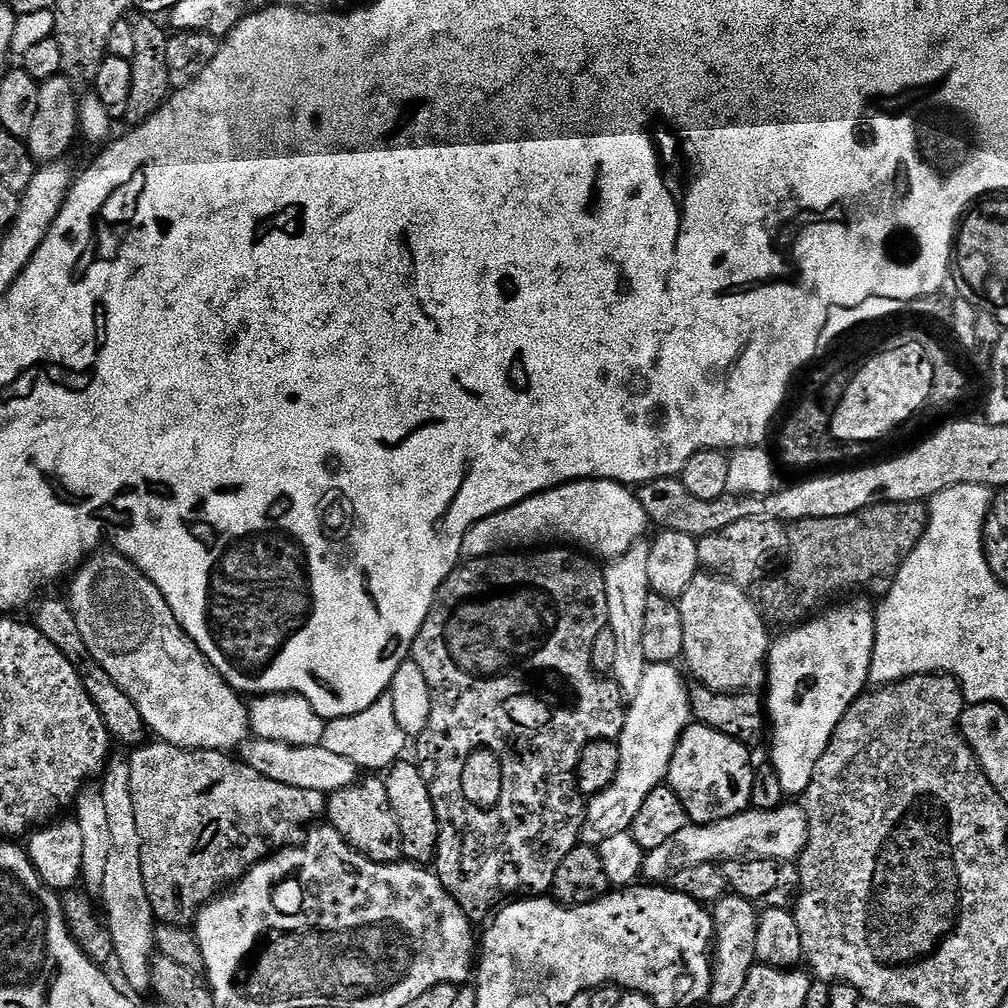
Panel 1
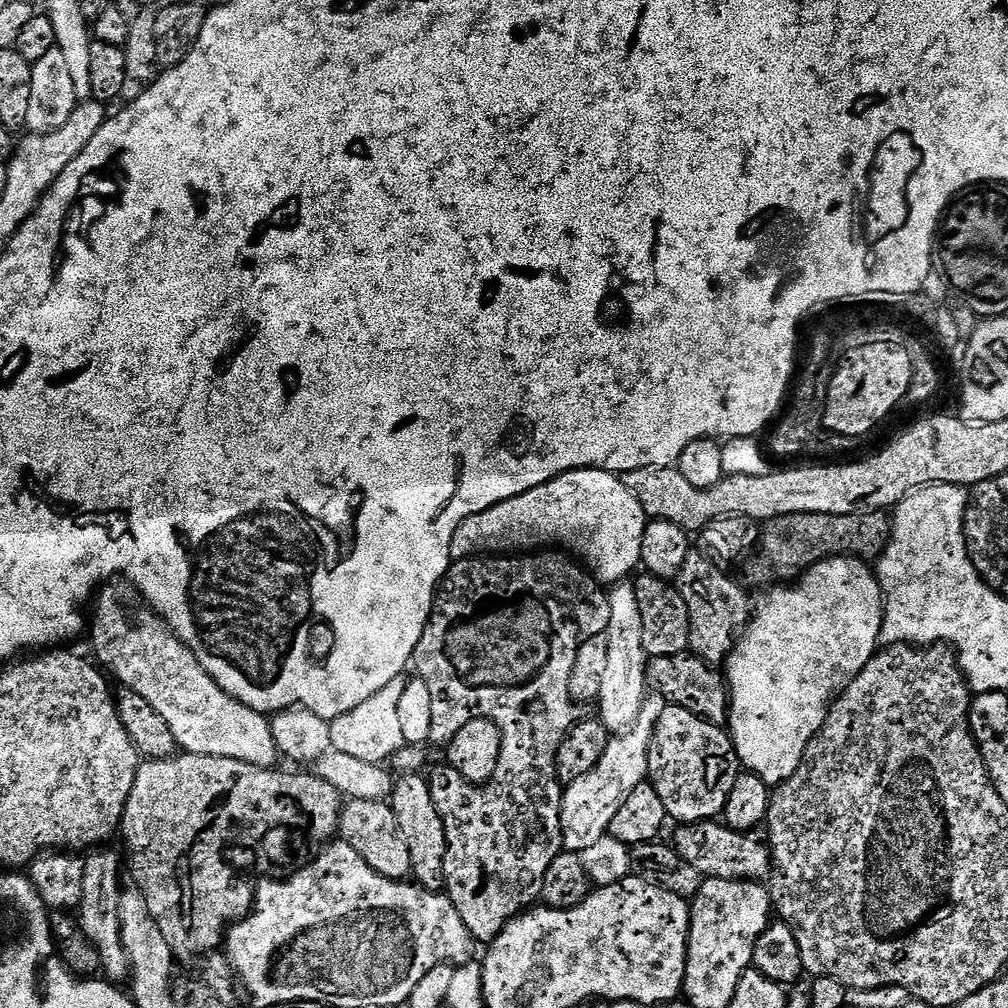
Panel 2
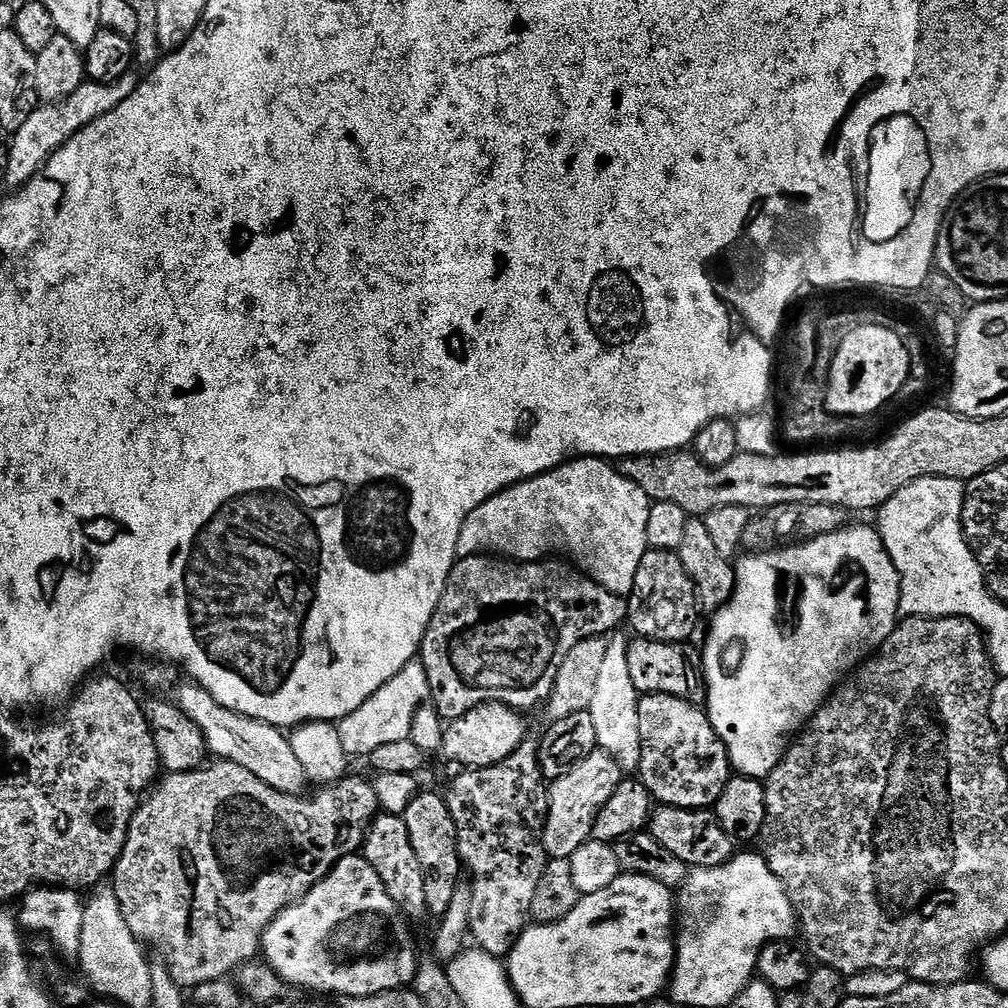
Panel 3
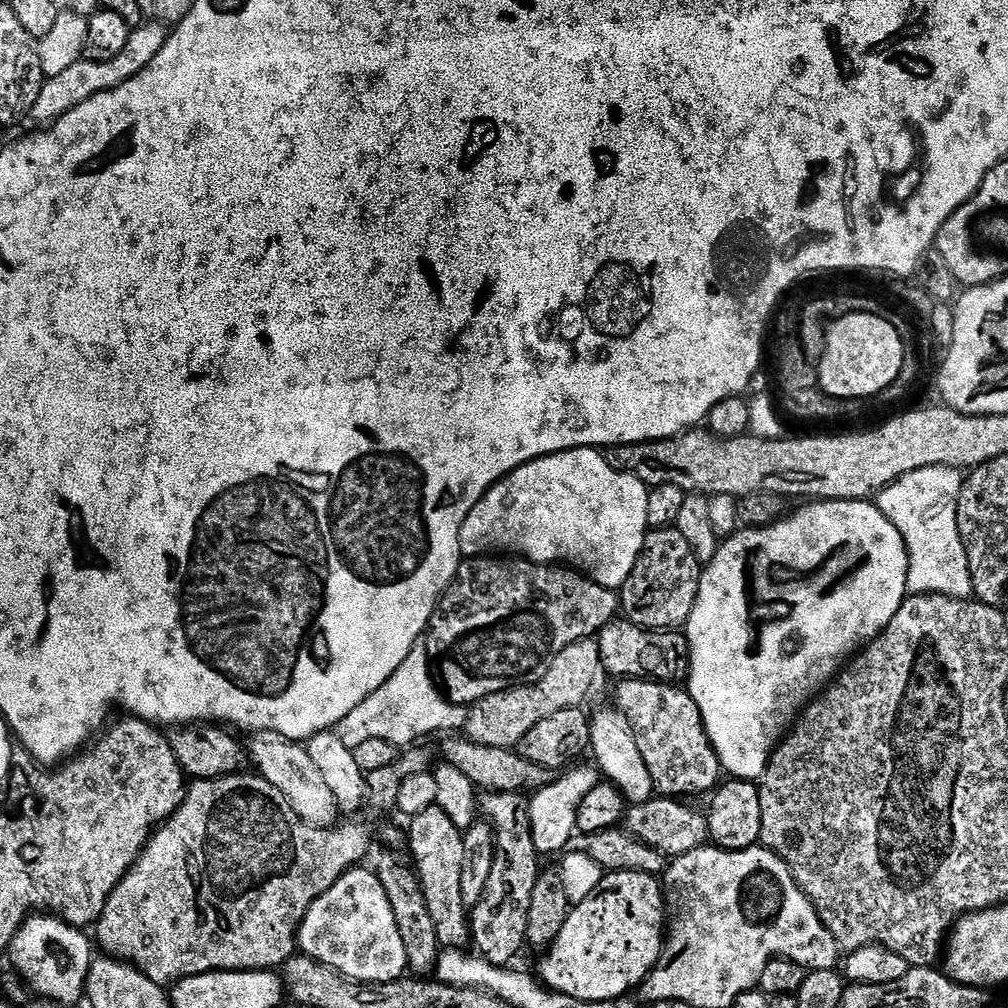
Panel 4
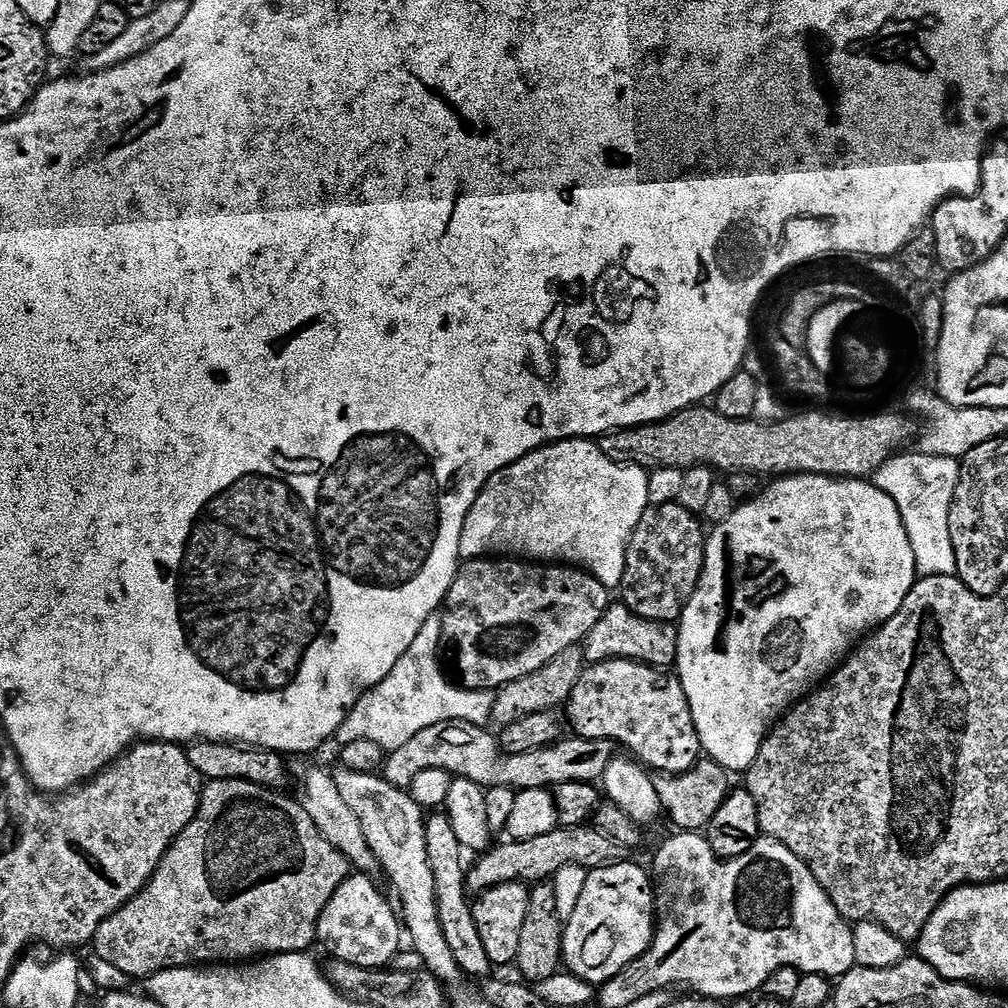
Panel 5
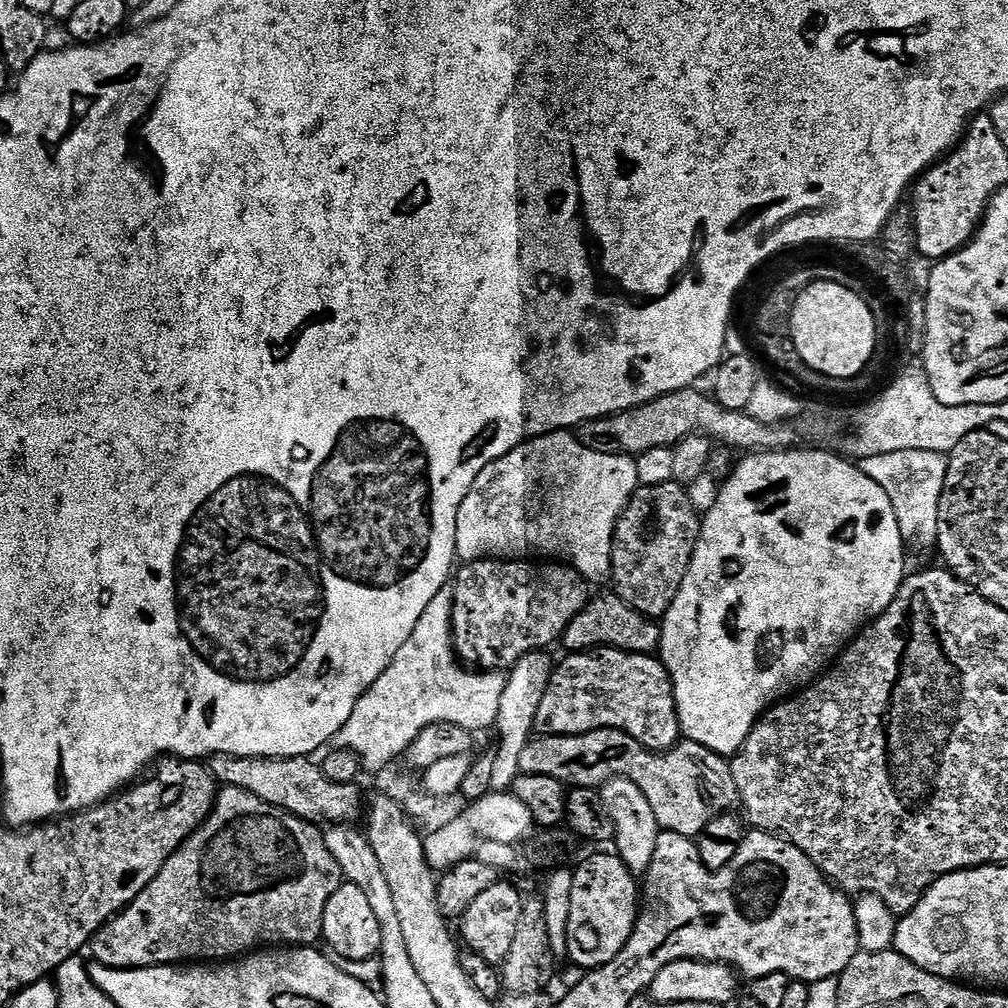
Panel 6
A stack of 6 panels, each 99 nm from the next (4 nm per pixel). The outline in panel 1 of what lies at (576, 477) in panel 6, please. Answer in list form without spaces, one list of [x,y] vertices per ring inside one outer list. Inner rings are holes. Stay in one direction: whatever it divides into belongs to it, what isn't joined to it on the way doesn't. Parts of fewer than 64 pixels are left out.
[[[572,480],[534,494],[490,518],[477,520],[466,538],[462,538],[460,554],[469,561],[541,546],[575,546],[593,557],[605,556],[605,561],[611,562],[641,543],[647,528],[650,528],[648,515],[631,487],[615,480]]]

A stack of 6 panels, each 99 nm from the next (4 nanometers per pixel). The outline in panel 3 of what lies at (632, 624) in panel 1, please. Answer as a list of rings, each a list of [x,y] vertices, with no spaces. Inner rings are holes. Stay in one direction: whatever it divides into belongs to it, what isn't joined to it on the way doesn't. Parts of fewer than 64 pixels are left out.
[[[613,635],[607,641],[606,659],[603,661],[603,667],[600,667],[594,700],[587,711],[593,716],[597,747],[615,757],[621,771],[632,770],[634,772],[641,764],[641,730],[638,726],[638,706],[641,693],[637,692],[630,678],[629,637],[615,636]]]

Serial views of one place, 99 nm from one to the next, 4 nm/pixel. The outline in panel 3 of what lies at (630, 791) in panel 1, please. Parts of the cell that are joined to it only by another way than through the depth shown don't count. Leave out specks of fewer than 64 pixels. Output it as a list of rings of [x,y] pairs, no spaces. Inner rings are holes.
[[[595,750],[584,760],[580,760],[564,777],[551,781],[548,789],[549,810],[545,818],[543,846],[553,860],[566,860],[589,840],[592,827],[606,802],[618,790],[622,771],[615,757]]]

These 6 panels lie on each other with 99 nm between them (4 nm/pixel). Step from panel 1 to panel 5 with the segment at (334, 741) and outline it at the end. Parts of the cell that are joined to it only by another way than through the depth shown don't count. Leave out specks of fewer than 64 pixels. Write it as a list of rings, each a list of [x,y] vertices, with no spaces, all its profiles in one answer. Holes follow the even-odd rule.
[[[432,616],[418,630],[418,638],[410,642],[410,650],[398,658],[394,670],[378,686],[361,696],[359,702],[348,711],[348,717],[334,737],[337,745],[350,742],[374,742],[386,754],[406,746],[414,734],[426,730],[426,726],[438,726],[438,722],[461,720],[471,724],[487,725],[492,716],[493,693],[488,690],[473,690],[467,686],[451,684],[440,669],[436,651],[442,648],[440,616]]]

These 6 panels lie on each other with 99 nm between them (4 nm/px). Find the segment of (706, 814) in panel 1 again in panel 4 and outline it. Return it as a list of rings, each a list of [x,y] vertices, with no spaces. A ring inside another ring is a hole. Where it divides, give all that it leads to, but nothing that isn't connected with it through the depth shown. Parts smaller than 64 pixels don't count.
[[[624,678],[617,684],[620,685],[616,688],[615,707],[630,722],[633,734],[637,738],[638,749],[647,769],[650,770],[655,791],[669,798],[692,798],[688,796],[696,796],[699,792],[711,793],[722,780],[720,760],[716,757],[716,751],[712,749],[698,706],[688,691],[683,687],[675,688],[677,685],[672,682],[639,678]]]

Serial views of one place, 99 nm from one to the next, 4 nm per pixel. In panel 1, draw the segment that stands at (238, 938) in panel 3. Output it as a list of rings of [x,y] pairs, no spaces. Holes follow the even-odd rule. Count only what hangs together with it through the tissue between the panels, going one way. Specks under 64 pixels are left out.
[[[148,742],[137,747],[133,751],[136,753],[130,756],[128,765],[130,766],[130,790],[134,798],[134,810],[138,814],[138,834],[142,838],[142,878],[146,882],[146,894],[150,898],[152,913],[159,923],[191,925],[200,913],[201,908],[209,900],[215,900],[229,886],[243,880],[248,871],[258,862],[262,862],[274,852],[279,852],[281,848],[289,847],[305,829],[315,825],[327,813],[328,796],[325,793],[318,790],[302,790],[302,786],[285,786],[282,782],[274,782],[270,778],[258,774],[258,770],[246,766],[243,760],[239,758],[231,760],[228,757],[231,755],[227,751],[212,752],[209,748],[179,748],[173,744],[163,742],[152,743],[156,744]]]

